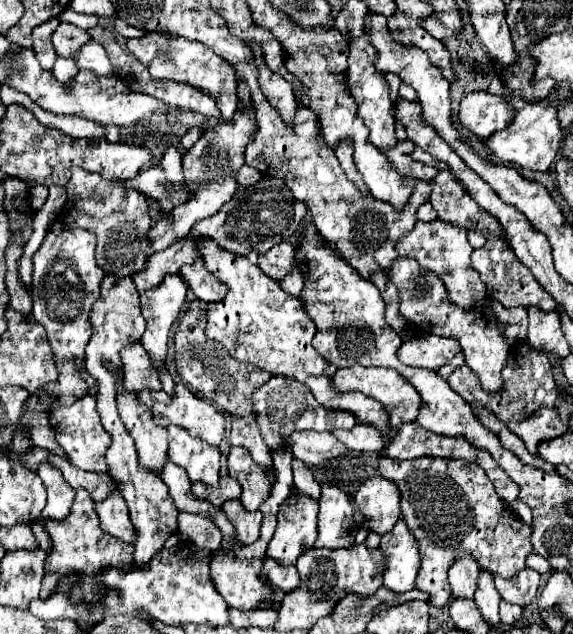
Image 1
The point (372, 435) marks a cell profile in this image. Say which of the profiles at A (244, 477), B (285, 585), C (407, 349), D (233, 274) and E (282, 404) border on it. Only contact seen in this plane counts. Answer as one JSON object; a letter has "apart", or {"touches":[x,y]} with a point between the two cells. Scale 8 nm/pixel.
{"A":"apart","B":"apart","C":"apart","D":{"touches":[377,428]},"E":{"touches":[344,428]}}

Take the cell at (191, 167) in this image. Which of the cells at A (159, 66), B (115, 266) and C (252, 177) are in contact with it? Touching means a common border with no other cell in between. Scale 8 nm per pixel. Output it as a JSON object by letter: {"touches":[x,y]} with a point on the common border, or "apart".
{"A":{"touches":[232,118]},"B":{"touches":[151,241]},"C":{"touches":[235,175]}}

